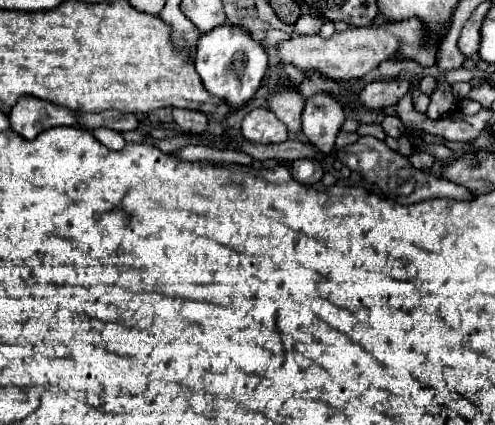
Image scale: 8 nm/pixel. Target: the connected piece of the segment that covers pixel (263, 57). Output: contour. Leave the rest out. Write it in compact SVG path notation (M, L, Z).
M220 25L208 33L204 33L198 39L196 45L196 71L206 87L208 93L222 97L230 107L242 107L262 85L262 77L266 73L268 67L268 53L264 51L264 47L252 39L250 33L246 33L246 29L238 29L238 25Z

